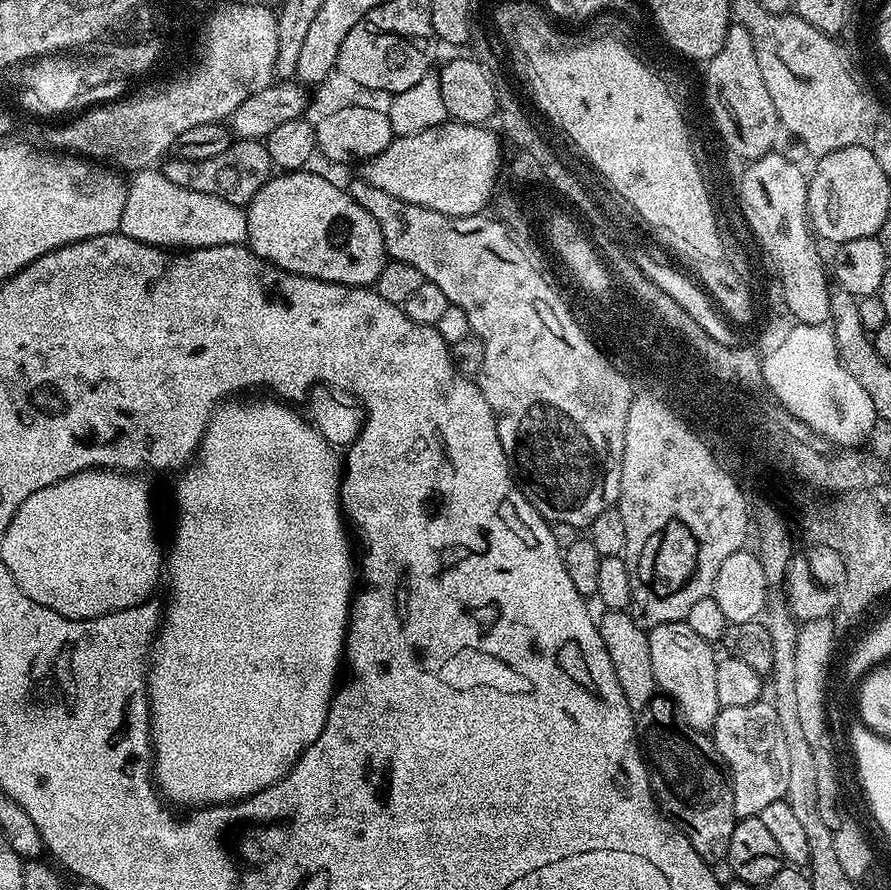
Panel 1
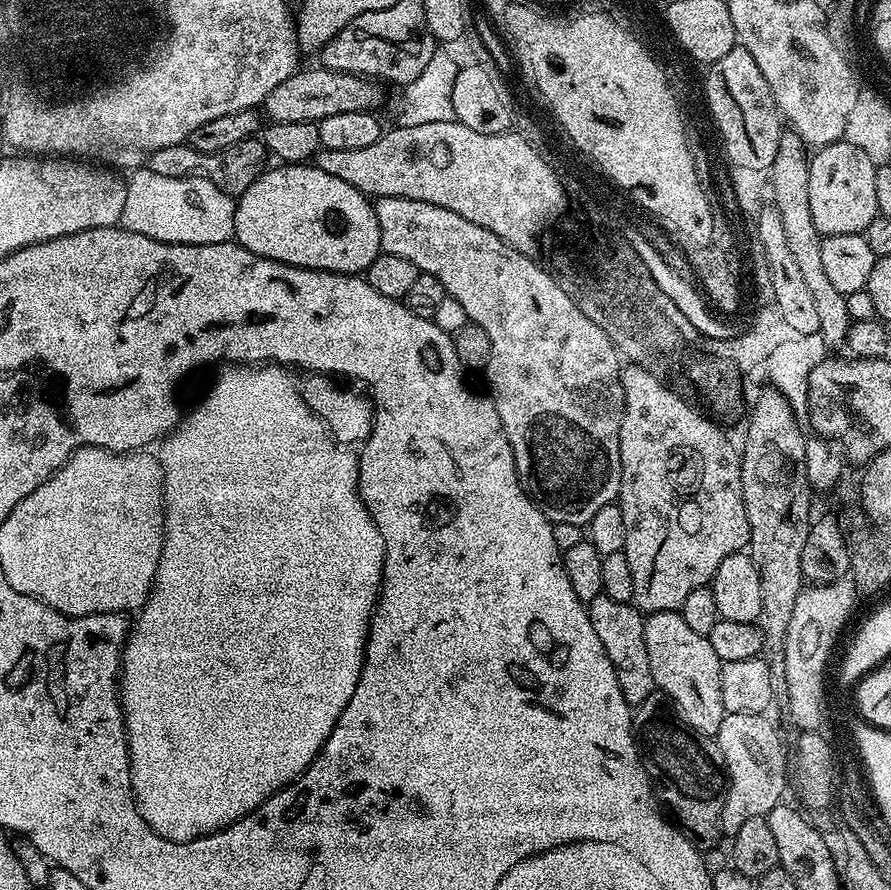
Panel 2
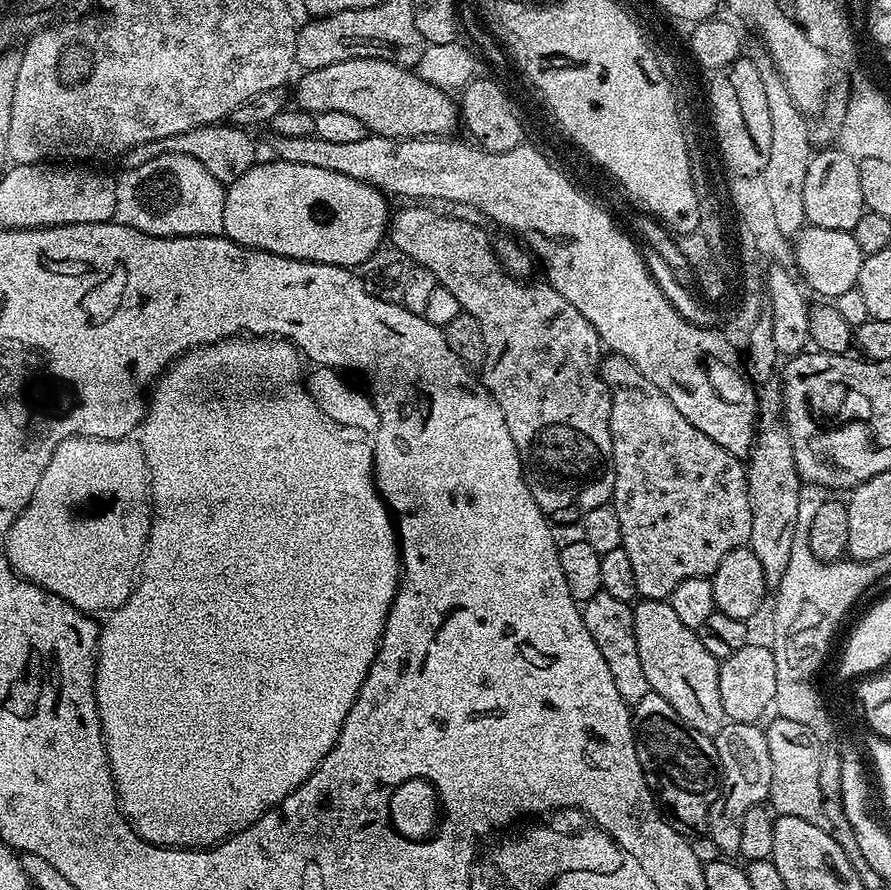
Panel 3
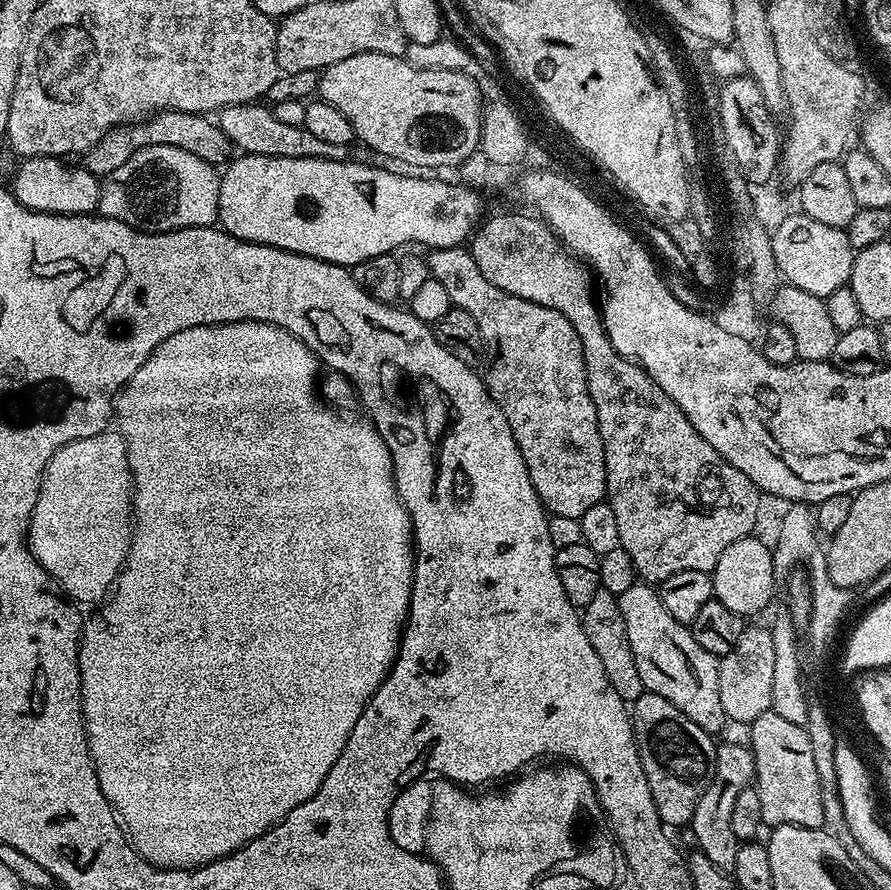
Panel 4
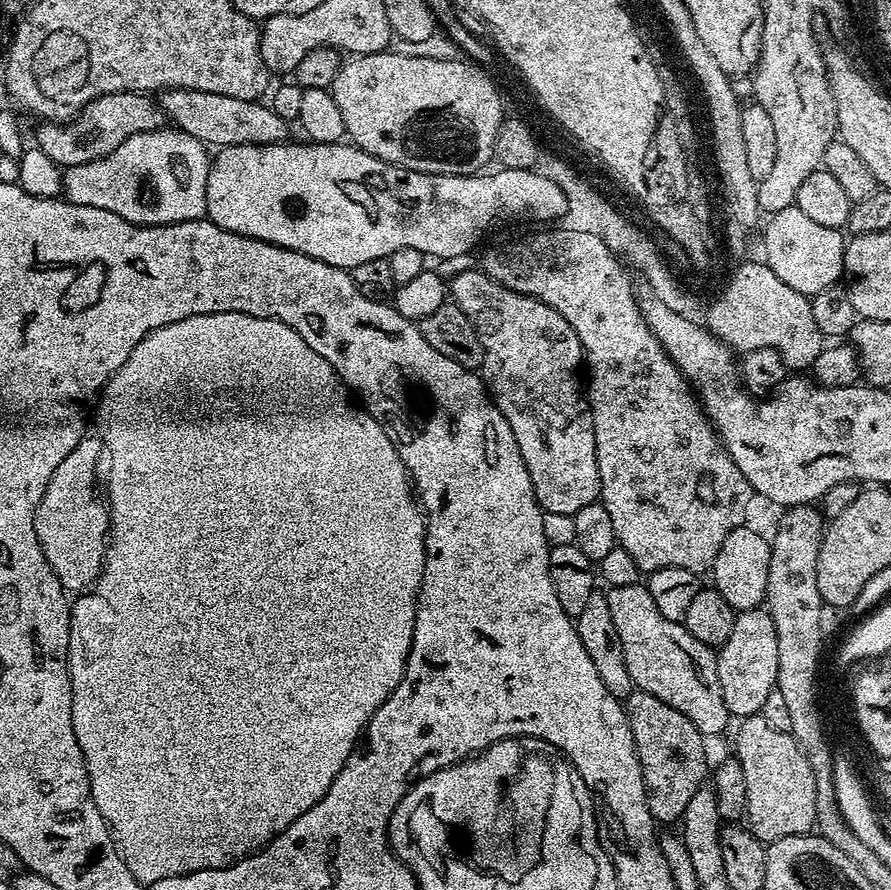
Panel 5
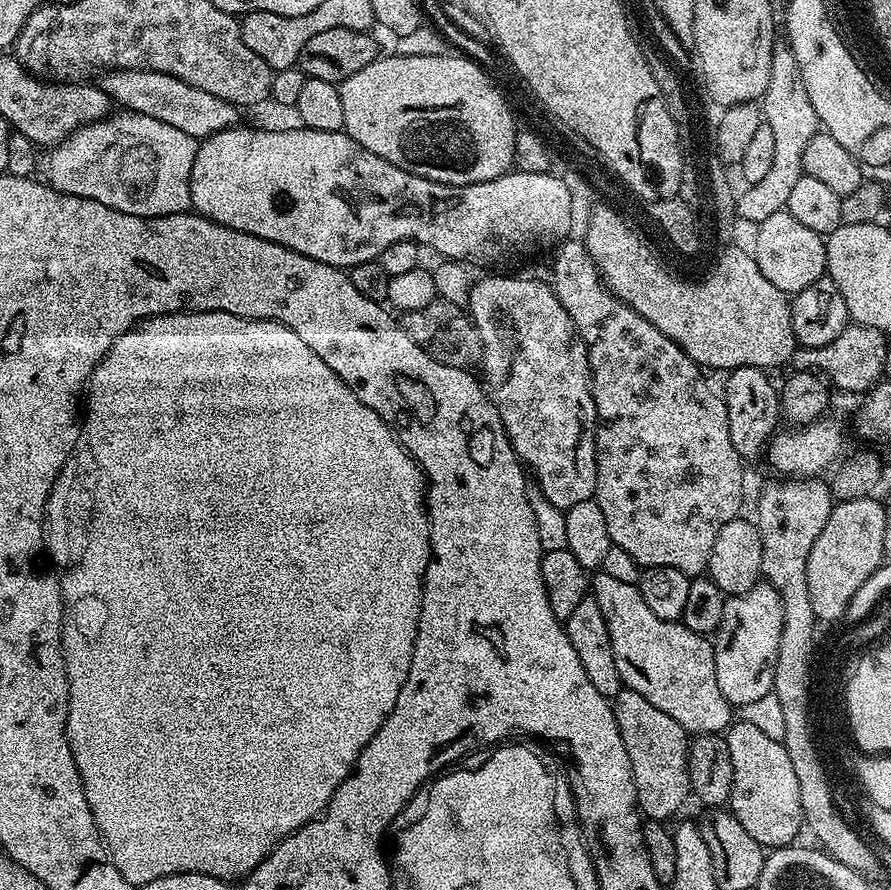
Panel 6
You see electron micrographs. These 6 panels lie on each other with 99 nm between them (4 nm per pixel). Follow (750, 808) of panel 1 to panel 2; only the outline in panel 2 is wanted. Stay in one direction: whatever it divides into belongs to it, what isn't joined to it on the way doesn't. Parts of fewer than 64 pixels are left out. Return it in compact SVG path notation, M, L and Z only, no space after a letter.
M727 713L714 737L722 750L724 765L728 767L728 793L722 806L721 833L725 837L735 836L750 818L767 817L774 806L785 799L784 787L788 784L790 756L784 753L780 732L767 720L767 715Z

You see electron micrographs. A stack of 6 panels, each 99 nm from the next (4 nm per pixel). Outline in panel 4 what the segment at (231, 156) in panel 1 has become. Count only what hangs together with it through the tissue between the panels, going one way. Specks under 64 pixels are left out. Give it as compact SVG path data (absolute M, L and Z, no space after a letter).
M158 112L151 118L125 124L107 132L86 153L86 167L97 178L103 178L118 170L118 166L122 166L135 152L146 146L178 146L182 150L190 150L190 154L198 154L198 158L213 166L227 165L234 152L231 141L226 134L222 134L215 119L198 112Z

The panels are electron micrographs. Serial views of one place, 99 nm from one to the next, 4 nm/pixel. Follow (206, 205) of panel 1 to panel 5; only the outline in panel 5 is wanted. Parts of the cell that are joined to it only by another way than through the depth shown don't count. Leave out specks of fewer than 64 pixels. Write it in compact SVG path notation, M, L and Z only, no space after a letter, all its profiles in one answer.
M165 126L126 138L118 150L103 160L63 169L62 192L75 204L98 206L98 210L110 210L110 214L118 214L118 218L126 218L126 222L135 224L177 224L183 220L203 220L208 214L206 178L209 163L210 152L202 141L175 126Z

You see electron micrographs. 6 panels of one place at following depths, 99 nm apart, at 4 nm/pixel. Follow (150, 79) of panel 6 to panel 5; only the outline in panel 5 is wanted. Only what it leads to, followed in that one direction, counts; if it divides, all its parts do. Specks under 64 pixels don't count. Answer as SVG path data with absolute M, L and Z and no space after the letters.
M169 88L167 90L161 91L158 96L158 103L161 108L164 110L165 117L175 127L179 128L181 132L190 134L194 138L198 138L206 146L213 146L217 149L229 148L230 146L242 146L243 144L283 144L289 139L288 128L290 128L289 121L282 119L278 114L274 114L274 110L264 102L260 100L247 100L246 98L230 98L227 94L210 94L209 92L203 92L202 90L186 90L185 88Z

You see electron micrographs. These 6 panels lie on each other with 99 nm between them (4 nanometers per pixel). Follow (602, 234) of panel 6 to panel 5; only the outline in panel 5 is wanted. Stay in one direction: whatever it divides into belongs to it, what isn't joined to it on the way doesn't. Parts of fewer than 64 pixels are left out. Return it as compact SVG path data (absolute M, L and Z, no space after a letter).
M763 262L744 265L743 272L732 280L727 297L712 310L711 321L706 327L733 353L767 348L780 353L781 360L790 370L811 369L814 358L818 358L826 347L826 338L818 330L814 318L811 299L786 286L786 282L782 282L782 278Z

